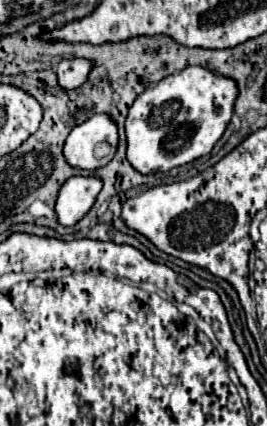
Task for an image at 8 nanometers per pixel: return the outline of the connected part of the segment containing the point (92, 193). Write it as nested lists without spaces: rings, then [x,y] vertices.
[[[73,176],[69,178],[57,196],[55,212],[61,226],[73,226],[79,222],[93,206],[101,190],[101,180],[97,176]]]

